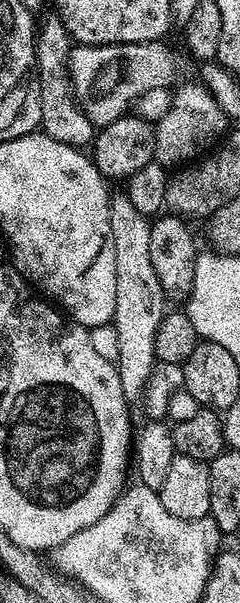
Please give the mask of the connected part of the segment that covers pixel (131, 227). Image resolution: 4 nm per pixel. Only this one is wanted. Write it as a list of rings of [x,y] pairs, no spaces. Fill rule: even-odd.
[[[125,194],[110,199],[109,217],[111,238],[115,242],[115,314],[111,323],[119,334],[117,373],[126,400],[136,402],[144,397],[145,388],[152,378],[157,360],[155,334],[167,315],[167,297],[155,274],[155,266],[151,266],[150,217],[139,214]]]

